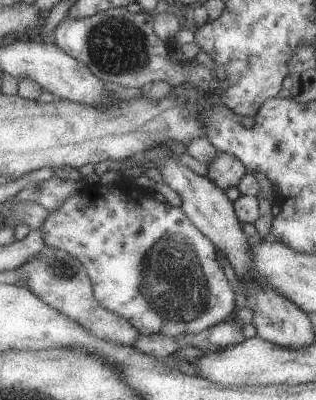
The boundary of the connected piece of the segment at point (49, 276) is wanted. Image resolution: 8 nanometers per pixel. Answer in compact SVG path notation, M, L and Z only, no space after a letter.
M47 245L41 255L32 258L19 271L24 274L25 285L28 288L51 304L53 308L69 315L70 319L75 319L91 332L95 332L96 335L100 335L100 337L111 342L136 346L142 334L129 319L120 317L117 313L104 307L104 304L96 297L92 276L79 257Z

